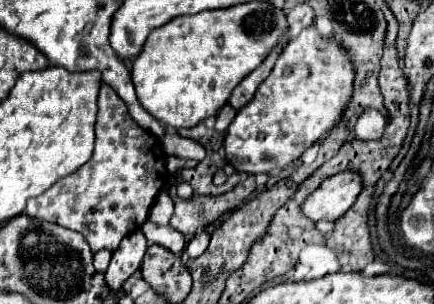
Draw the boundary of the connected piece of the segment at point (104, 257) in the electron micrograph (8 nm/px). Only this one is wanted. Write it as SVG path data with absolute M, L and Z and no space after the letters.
M100 250L100 252L96 252L96 254L94 254L94 268L96 268L98 272L104 272L104 270L108 268L108 264L110 264L110 256L112 256L110 250Z

